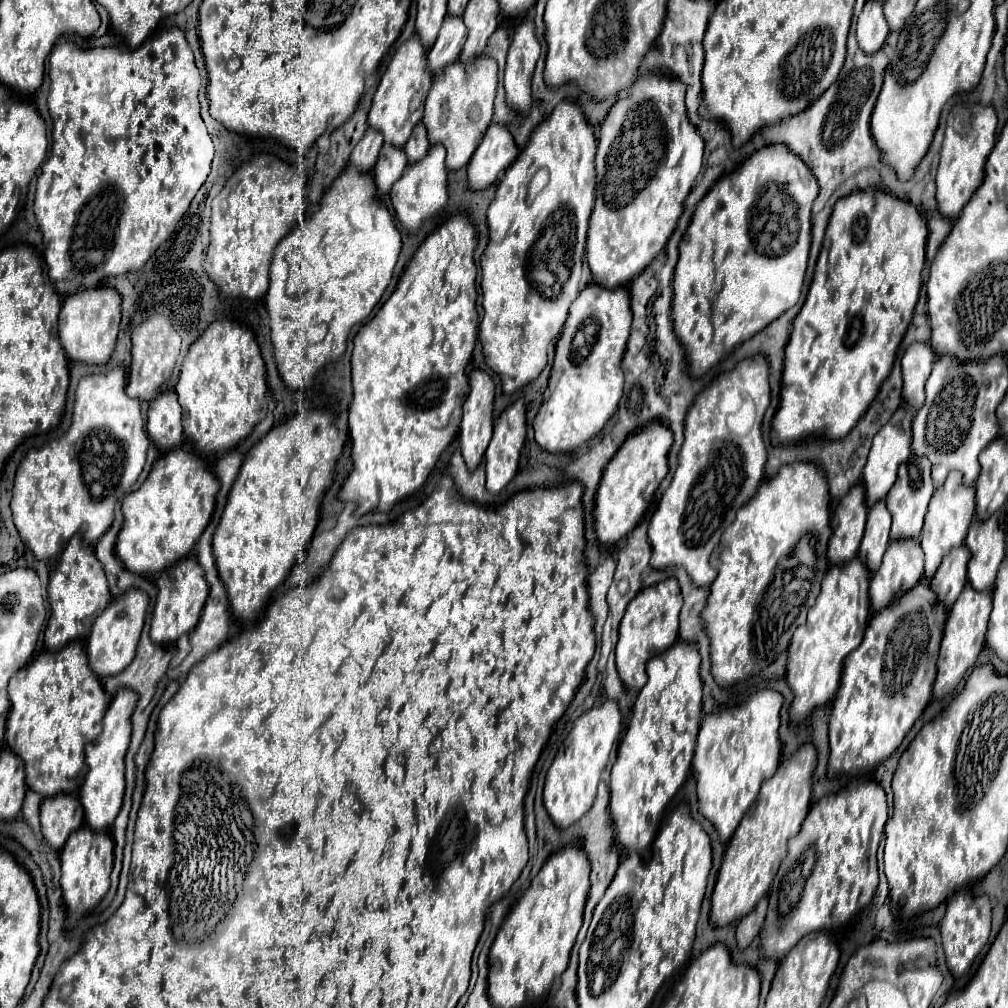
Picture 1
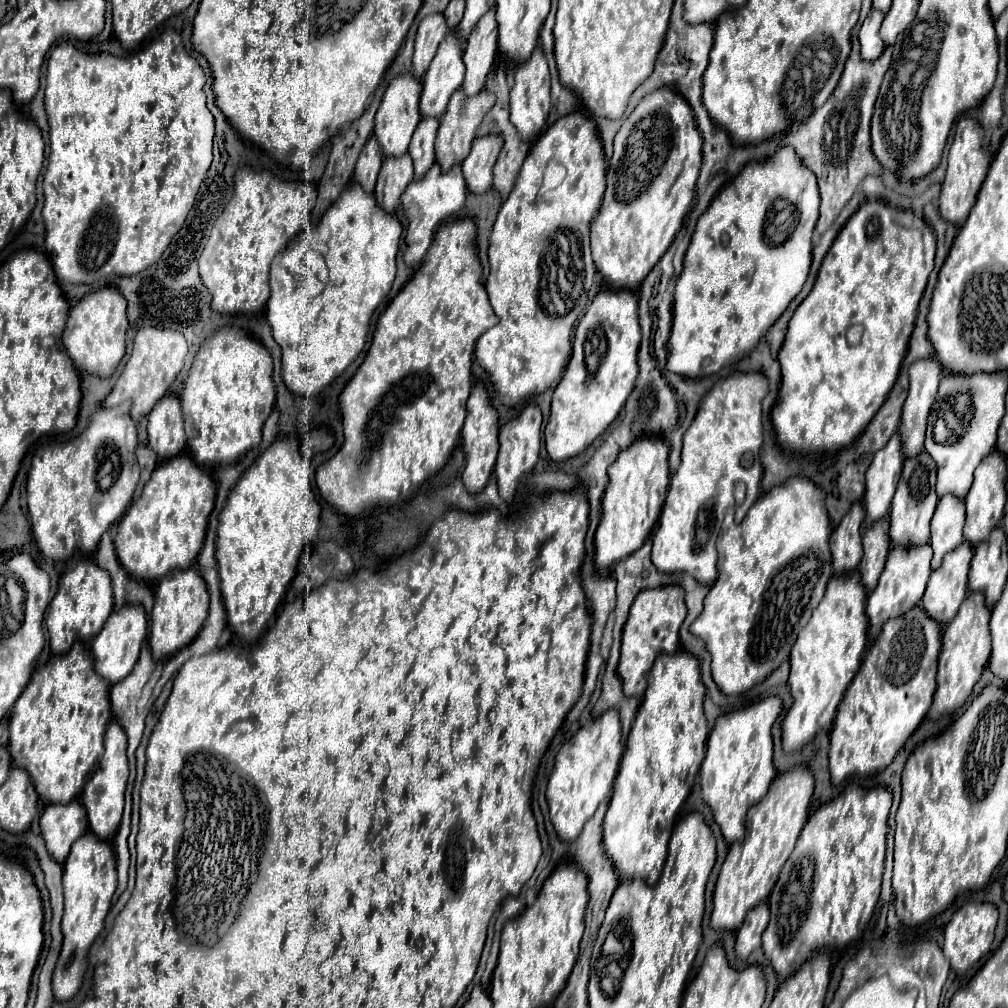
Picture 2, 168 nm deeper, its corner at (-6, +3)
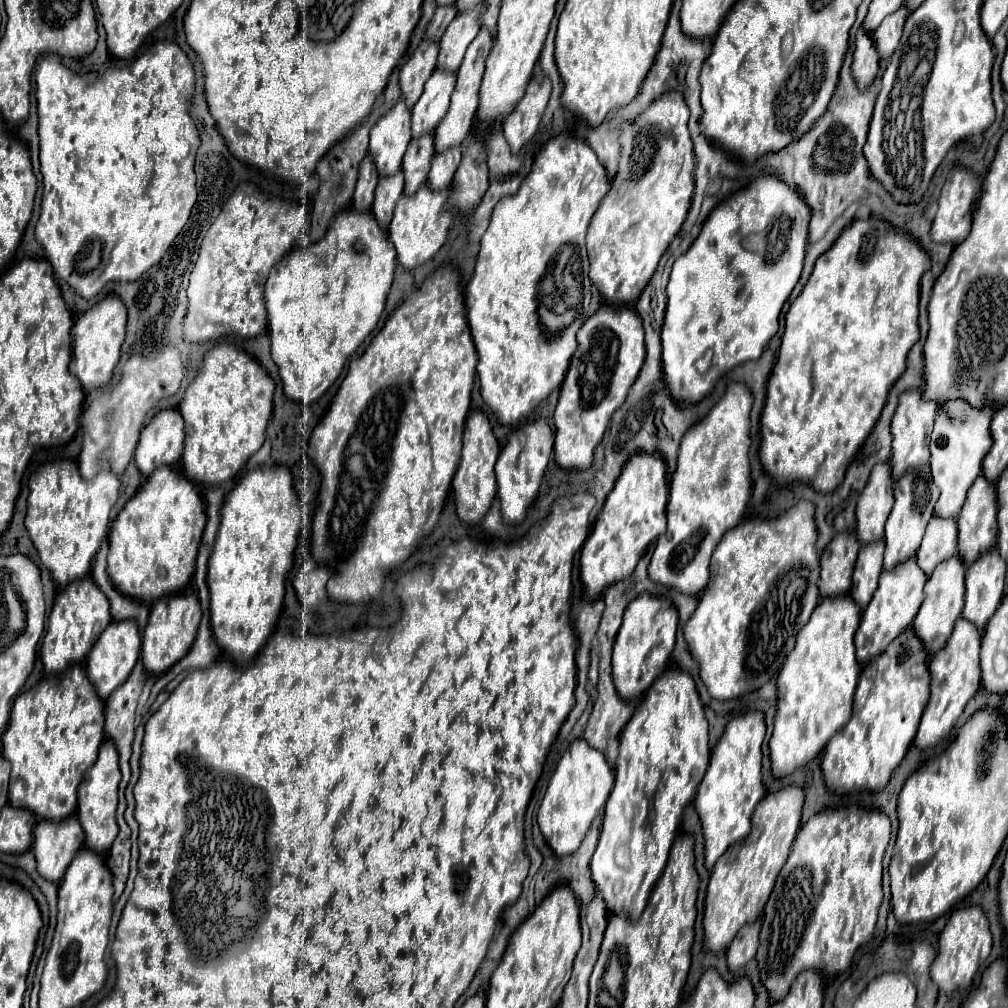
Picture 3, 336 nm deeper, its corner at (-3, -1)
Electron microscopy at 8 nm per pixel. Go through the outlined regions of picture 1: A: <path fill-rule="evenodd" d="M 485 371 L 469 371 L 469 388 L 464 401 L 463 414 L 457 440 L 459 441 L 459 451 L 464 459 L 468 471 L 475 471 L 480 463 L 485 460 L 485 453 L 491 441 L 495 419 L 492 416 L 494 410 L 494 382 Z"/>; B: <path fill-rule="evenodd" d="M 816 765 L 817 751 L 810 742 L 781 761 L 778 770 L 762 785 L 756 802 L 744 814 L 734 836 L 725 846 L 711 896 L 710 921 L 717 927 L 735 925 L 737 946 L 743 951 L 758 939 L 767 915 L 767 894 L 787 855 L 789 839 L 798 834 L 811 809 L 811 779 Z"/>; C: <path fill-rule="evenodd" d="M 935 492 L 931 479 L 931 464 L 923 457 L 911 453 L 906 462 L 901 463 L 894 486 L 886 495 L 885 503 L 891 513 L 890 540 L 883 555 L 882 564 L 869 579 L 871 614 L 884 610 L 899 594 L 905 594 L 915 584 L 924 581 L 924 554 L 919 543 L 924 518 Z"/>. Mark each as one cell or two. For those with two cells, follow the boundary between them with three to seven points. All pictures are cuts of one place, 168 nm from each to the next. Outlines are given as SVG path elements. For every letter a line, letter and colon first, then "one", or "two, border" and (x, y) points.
A: one
B: two, border (766, 896), (764, 895), (735, 925)
C: two, border (918, 539), (899, 538), (891, 541)

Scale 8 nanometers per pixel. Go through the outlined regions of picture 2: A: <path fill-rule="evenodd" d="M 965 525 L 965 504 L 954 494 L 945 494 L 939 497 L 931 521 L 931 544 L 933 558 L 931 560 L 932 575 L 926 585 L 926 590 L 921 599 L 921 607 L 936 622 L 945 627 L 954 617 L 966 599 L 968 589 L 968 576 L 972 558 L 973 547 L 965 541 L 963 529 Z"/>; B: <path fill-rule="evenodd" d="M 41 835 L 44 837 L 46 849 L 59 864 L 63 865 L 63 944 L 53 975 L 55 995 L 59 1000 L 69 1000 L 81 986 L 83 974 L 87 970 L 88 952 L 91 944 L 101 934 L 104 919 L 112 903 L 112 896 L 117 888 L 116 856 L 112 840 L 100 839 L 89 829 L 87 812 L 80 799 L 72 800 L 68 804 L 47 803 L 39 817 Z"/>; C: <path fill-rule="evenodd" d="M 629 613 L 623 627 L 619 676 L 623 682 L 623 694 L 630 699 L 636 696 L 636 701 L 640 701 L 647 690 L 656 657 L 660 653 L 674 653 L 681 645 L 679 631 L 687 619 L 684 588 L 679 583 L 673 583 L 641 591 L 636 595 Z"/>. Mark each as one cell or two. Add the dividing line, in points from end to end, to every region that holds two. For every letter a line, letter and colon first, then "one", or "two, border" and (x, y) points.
A: two, border (964, 541), (948, 551), (933, 571)
B: two, border (89, 829), (70, 846), (63, 864)
C: one

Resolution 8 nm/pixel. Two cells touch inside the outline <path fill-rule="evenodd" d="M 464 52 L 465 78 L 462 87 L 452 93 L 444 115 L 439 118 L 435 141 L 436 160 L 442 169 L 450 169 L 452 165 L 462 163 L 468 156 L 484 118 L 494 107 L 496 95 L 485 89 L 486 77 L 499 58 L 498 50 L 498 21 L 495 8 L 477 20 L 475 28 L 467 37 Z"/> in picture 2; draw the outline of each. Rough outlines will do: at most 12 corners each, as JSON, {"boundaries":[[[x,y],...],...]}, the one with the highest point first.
{"boundaries":[[[495,8],[477,20],[464,52],[465,96],[485,89],[499,58]],[[452,93],[439,118],[436,160],[442,169],[468,156],[496,95]]]}

